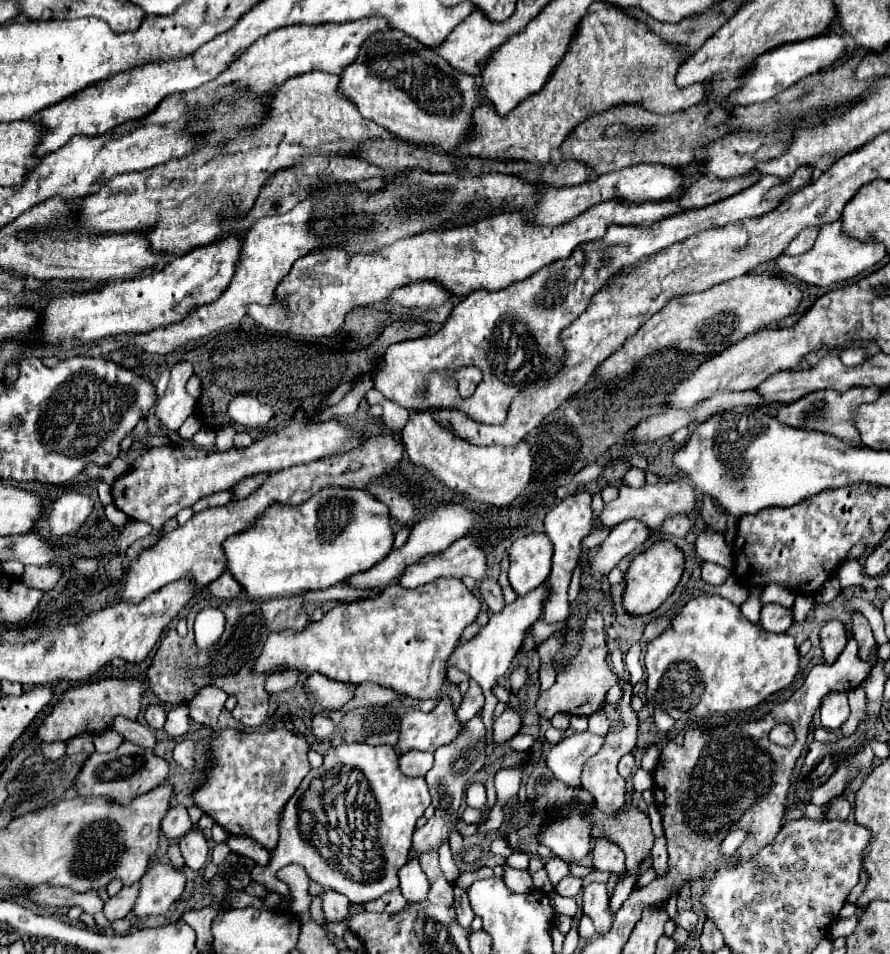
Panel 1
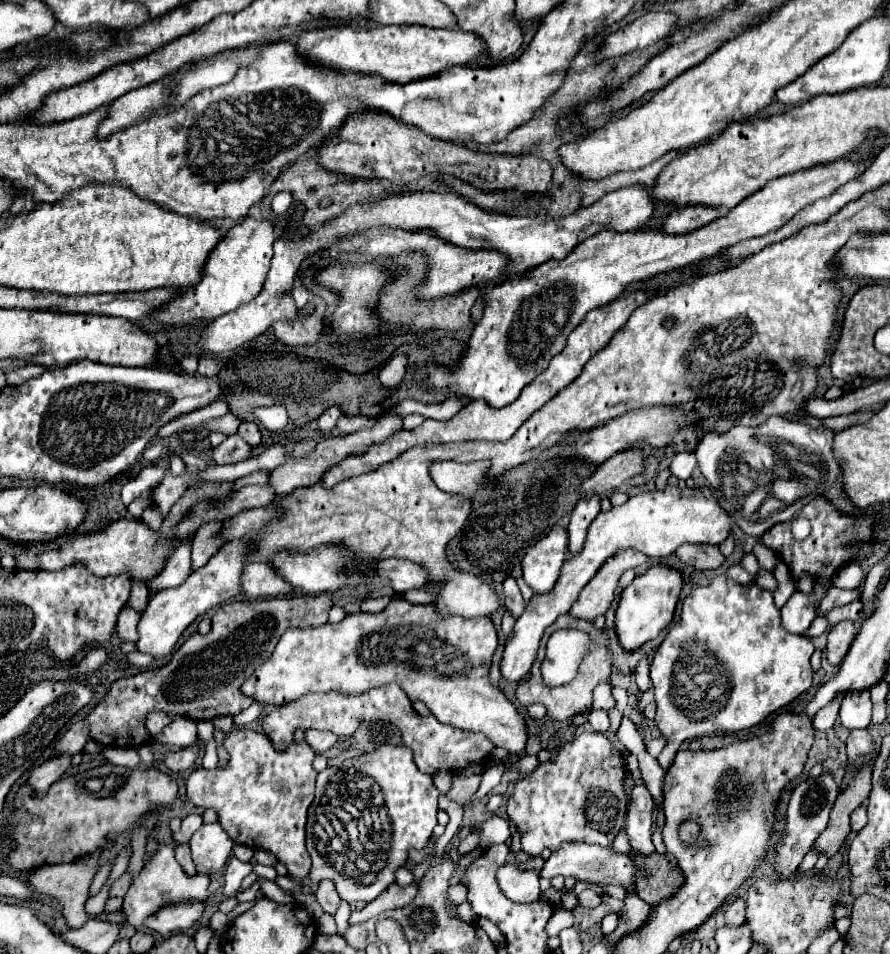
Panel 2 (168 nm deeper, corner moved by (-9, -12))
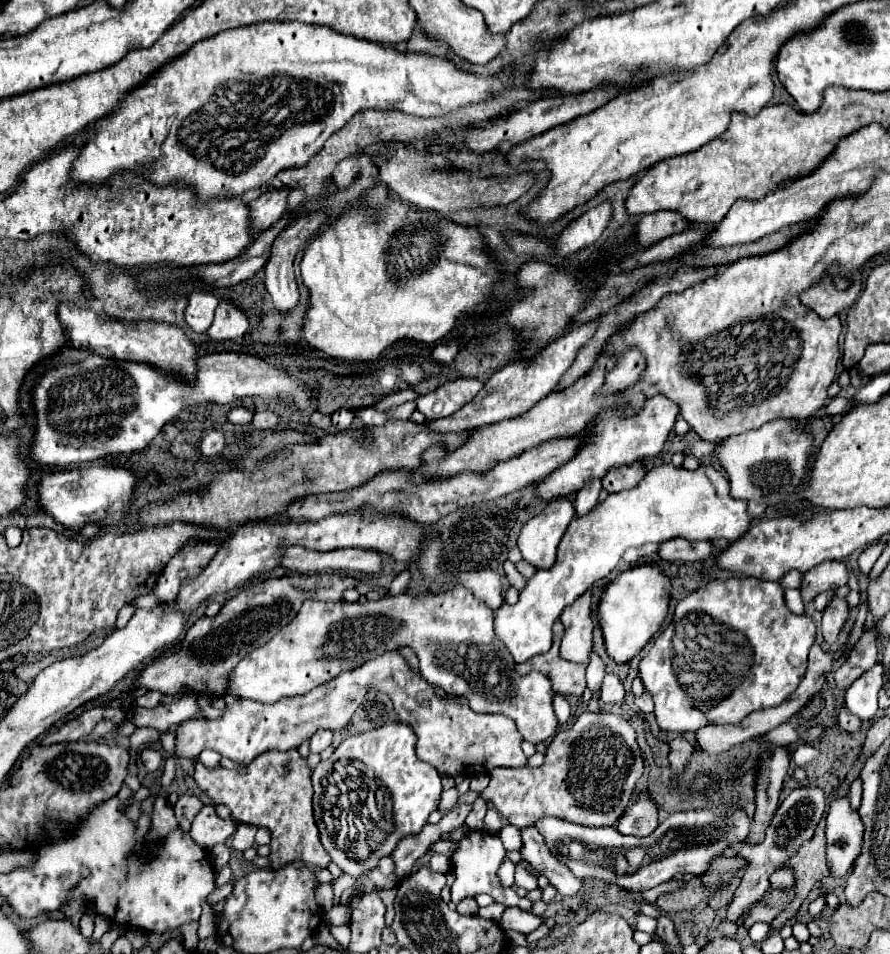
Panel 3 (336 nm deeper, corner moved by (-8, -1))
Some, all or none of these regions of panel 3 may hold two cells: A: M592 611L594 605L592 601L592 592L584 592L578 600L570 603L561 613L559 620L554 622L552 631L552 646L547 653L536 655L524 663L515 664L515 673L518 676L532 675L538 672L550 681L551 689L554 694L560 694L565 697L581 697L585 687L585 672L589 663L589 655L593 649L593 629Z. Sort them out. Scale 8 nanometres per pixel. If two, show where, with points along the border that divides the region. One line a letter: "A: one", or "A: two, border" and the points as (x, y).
A: two, border (559, 619), (564, 627), (564, 631), (558, 653), (564, 659), (586, 664)

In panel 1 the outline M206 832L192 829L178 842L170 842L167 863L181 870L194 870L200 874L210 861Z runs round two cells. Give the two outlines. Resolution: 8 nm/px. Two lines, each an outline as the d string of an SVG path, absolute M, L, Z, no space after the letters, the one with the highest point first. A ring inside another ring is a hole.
M192 829L179 839L179 848L188 872L190 869L200 874L210 861L206 839L206 832L199 829Z
M170 842L168 846L170 846L170 848L168 848L168 858L170 858L170 860L167 860L167 863L169 865L173 865L173 867L181 868L181 870L186 870L185 860L182 857L182 853L179 848L179 843Z

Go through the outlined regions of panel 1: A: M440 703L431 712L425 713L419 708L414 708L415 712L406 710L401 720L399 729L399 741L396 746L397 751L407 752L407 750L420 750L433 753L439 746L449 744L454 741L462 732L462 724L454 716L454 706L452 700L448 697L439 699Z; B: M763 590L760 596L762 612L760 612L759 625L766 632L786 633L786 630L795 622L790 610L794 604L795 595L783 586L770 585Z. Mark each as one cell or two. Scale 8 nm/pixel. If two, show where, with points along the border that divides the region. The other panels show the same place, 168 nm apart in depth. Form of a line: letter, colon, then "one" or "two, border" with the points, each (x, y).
A: one
B: two, border (762, 607), (766, 603), (771, 602), (781, 604), (789, 609)

